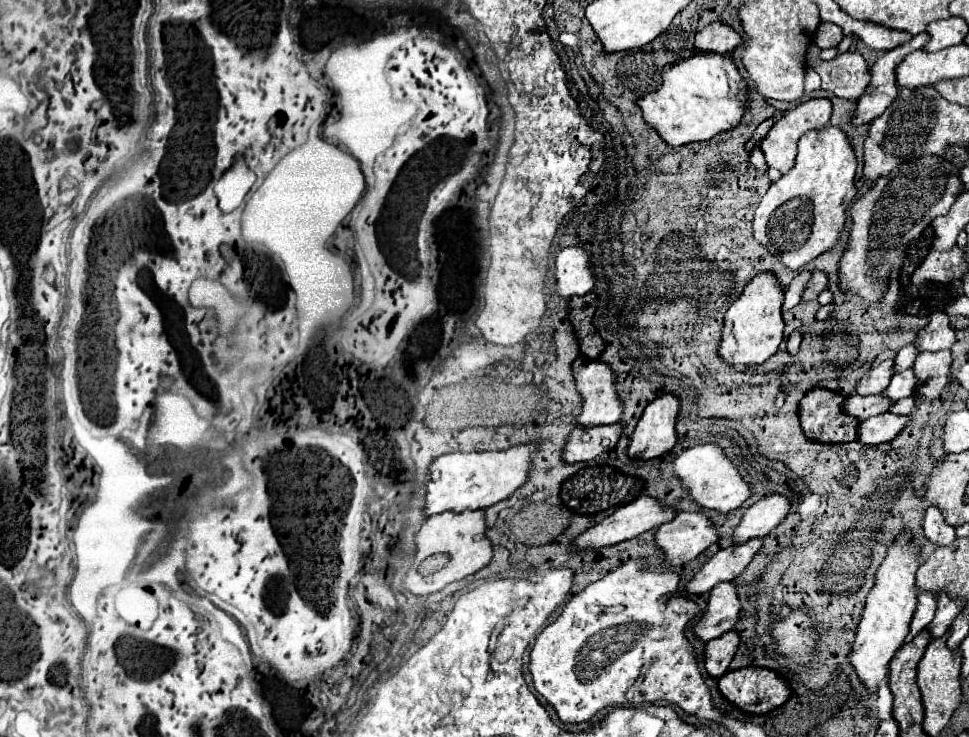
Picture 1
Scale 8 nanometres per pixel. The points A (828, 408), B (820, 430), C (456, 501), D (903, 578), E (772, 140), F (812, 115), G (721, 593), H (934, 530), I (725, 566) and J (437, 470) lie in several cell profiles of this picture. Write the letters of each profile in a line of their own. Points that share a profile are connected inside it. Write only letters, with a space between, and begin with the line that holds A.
A B
C J
D
E F
G
H
I

